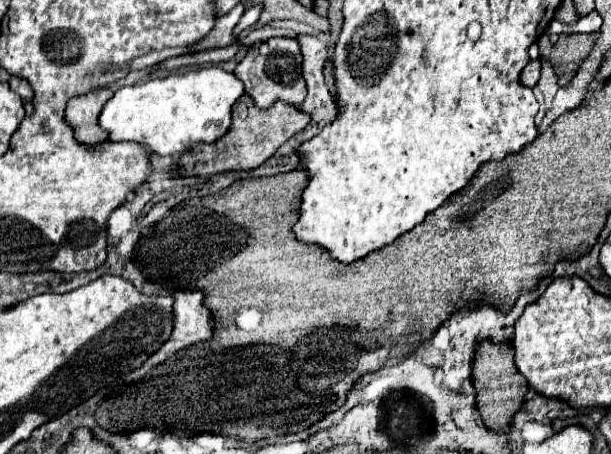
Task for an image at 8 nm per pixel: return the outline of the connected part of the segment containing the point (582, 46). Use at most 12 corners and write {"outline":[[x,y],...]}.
{"outline":[[561,33],[545,55],[559,73],[559,87],[577,75],[595,47],[595,35]]}

